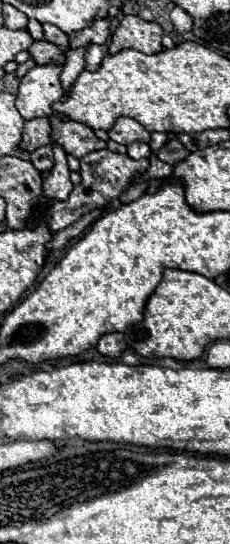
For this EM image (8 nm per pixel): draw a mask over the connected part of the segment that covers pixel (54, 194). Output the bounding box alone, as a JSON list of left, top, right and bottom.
[44,144,72,200]

